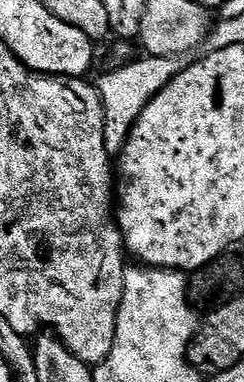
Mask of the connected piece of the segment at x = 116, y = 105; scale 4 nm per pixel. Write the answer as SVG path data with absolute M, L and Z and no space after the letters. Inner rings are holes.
M144 55L142 58L134 60L129 66L107 70L107 73L97 80L99 96L103 100L103 137L107 153L112 158L118 157L119 153L123 151L131 128L145 110L145 106L149 106L149 102L154 96L176 74L183 71L184 67L184 61L178 56Z

